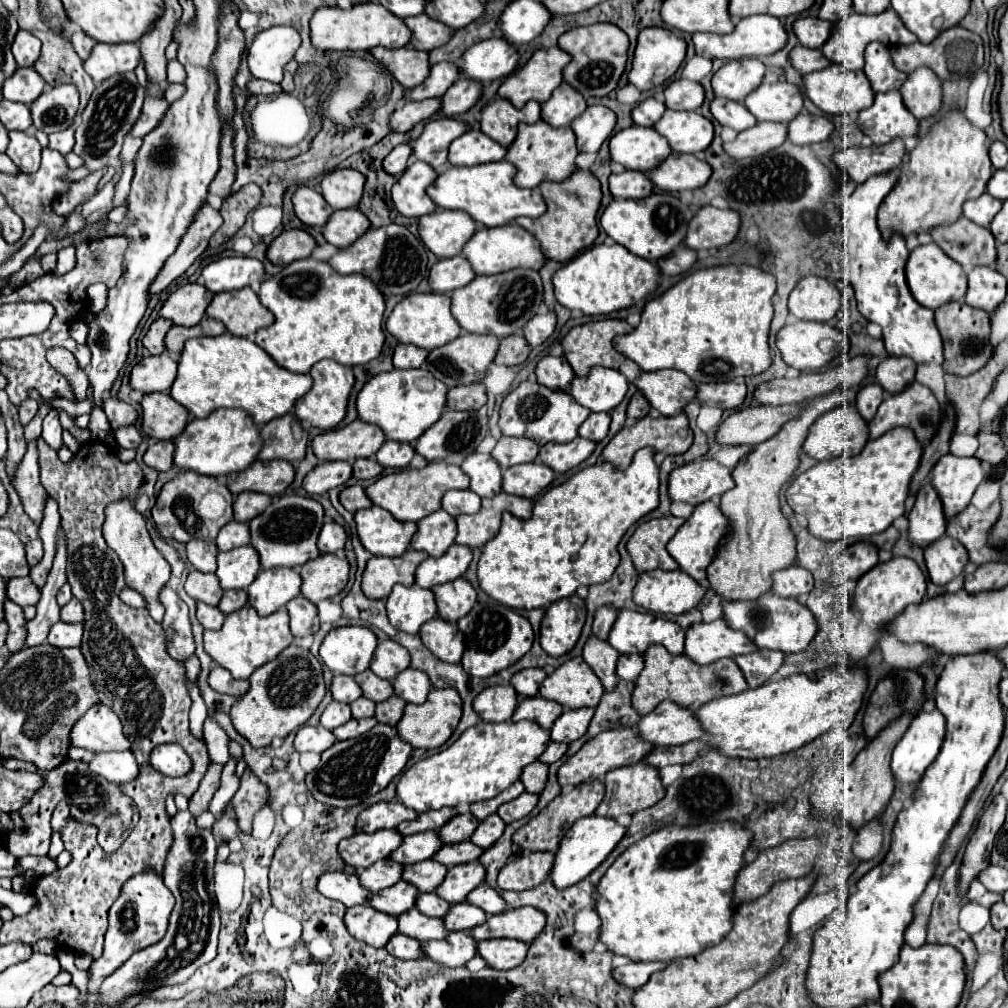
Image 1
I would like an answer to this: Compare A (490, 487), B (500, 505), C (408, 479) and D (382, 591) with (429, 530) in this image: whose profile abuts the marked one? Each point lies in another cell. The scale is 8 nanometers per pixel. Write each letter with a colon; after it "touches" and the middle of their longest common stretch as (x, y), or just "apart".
A: apart
B: touches (456, 529)
C: touches (428, 514)
D: touches (420, 550)

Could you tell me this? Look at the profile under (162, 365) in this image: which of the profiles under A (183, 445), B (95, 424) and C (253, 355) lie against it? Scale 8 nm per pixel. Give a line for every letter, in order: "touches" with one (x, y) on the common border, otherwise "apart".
A: apart
B: apart
C: touches (175, 377)

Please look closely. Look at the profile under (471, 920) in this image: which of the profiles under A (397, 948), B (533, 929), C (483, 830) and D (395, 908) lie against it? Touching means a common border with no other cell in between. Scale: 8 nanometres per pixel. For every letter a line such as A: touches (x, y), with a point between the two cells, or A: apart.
A: apart
B: touches (479, 923)
C: apart
D: apart

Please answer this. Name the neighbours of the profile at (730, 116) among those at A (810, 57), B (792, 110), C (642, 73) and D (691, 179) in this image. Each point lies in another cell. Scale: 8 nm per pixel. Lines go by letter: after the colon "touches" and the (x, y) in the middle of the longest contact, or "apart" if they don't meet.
A: apart
B: touches (748, 110)
C: apart
D: apart

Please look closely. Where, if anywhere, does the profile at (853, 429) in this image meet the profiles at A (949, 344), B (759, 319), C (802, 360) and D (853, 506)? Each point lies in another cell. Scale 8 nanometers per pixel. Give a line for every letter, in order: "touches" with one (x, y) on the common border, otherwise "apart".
A: apart
B: apart
C: apart
D: touches (853, 455)

